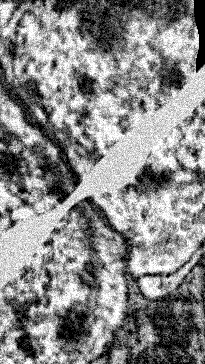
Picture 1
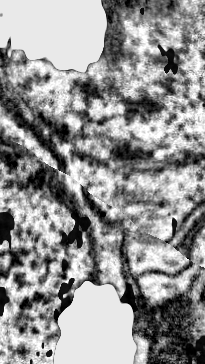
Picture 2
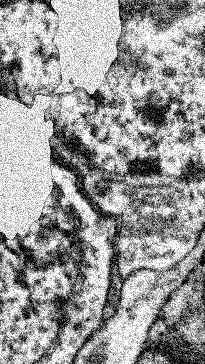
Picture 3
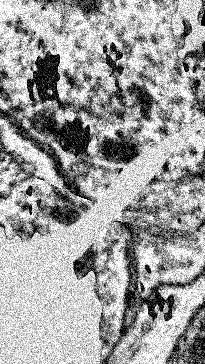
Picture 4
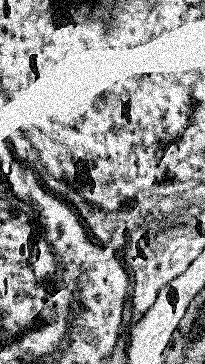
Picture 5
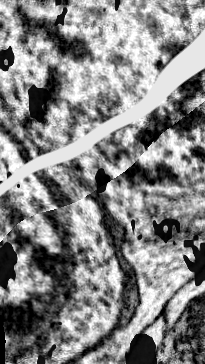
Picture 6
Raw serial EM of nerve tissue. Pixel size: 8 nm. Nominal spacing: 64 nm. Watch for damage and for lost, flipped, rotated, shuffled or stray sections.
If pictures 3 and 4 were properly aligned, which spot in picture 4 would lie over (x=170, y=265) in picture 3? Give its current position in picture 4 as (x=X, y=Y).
(x=186, y=277)

